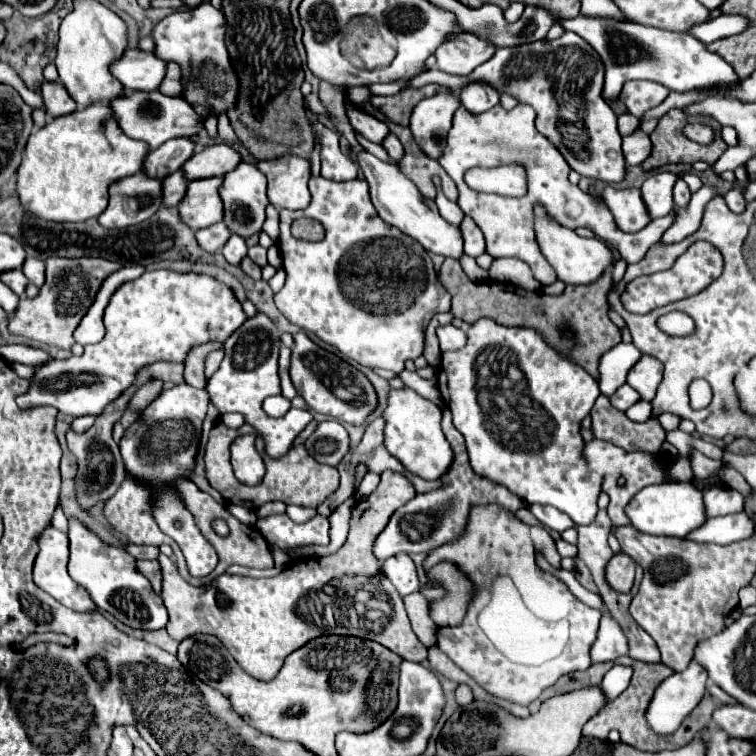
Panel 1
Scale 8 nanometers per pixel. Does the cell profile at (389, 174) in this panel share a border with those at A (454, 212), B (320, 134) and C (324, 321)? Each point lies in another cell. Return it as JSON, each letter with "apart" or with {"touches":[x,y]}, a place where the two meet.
{"A":{"touches":[443,216]},"B":{"touches":[356,162]},"C":{"touches":[391,224]}}

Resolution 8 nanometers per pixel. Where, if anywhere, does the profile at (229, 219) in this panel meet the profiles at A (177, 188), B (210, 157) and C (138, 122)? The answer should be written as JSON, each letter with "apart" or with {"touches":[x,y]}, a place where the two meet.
{"A":"apart","B":{"touches":[231,169]},"C":"apart"}

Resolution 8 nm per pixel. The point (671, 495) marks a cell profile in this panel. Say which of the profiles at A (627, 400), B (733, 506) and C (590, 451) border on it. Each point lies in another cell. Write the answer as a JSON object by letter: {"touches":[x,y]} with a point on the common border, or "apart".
{"A":"apart","B":{"touches":[703,505]},"C":{"touches":[635,494]}}

